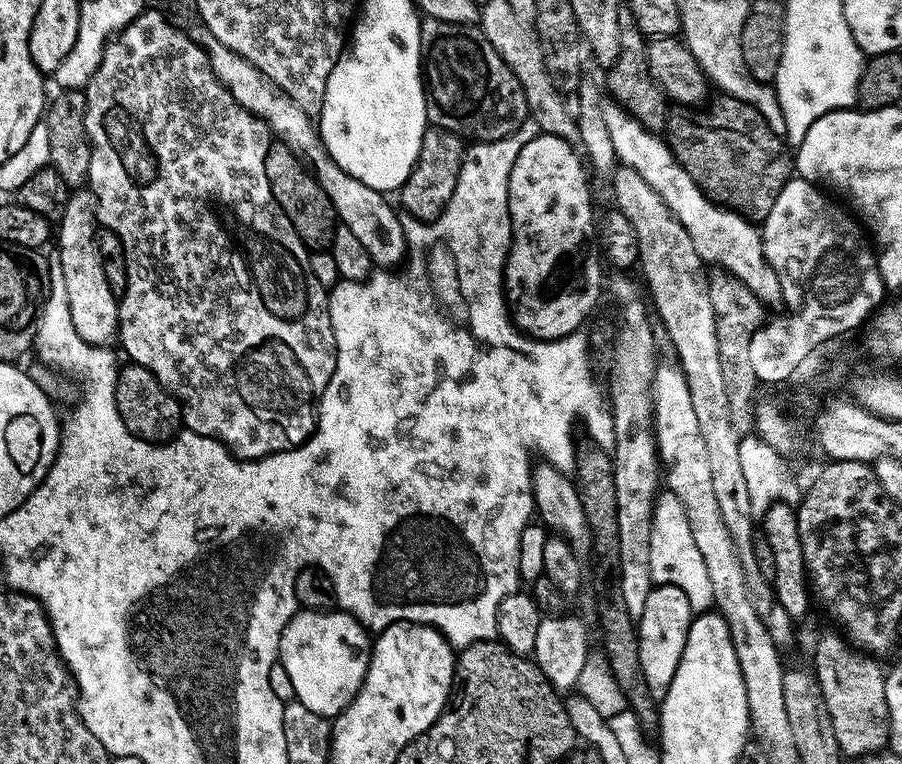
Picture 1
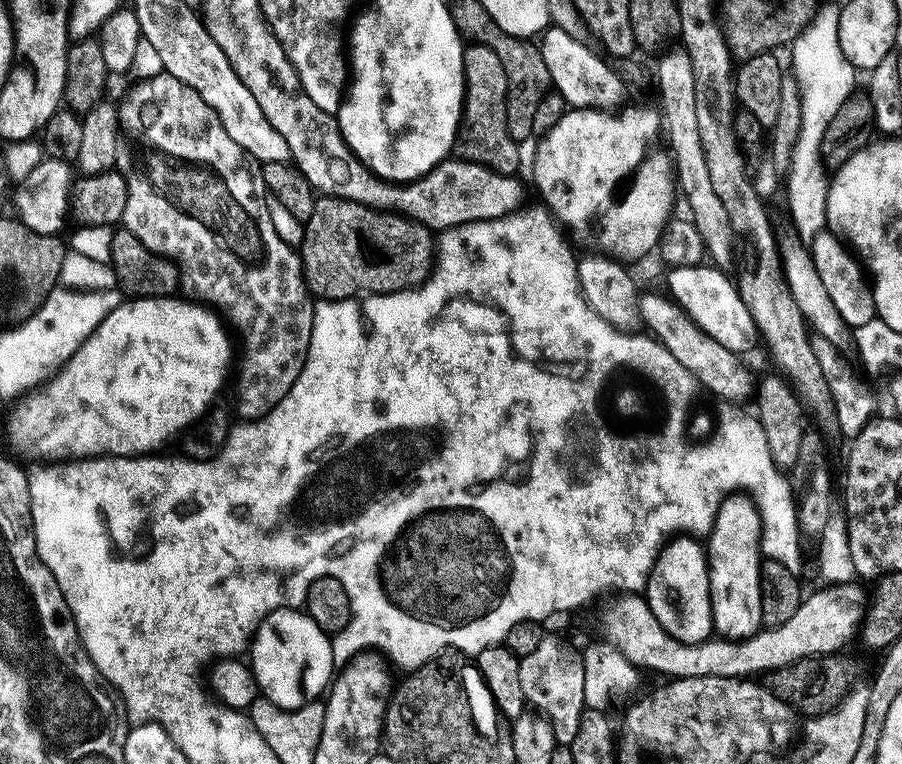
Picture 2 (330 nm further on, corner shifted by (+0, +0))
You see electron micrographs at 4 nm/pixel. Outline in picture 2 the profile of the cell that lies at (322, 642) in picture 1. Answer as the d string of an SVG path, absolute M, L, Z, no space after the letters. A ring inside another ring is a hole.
M278 608L256 629L250 645L250 669L263 699L283 708L301 708L317 699L334 676L332 642L303 611ZM333 671L333 672L332 672Z

